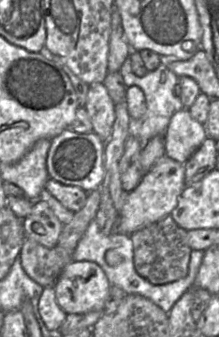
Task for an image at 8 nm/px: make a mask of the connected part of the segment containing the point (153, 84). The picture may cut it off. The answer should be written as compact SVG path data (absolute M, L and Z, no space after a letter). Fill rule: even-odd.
M128 57L122 64L119 71L127 87L138 86L143 91L147 104L146 112L141 118L130 118L130 135L137 138L142 143L142 145L146 144L151 138L155 136L164 136L173 114L183 106L176 93L179 76L167 67L165 60L154 71L150 71L144 76L139 77L134 74L131 60Z

